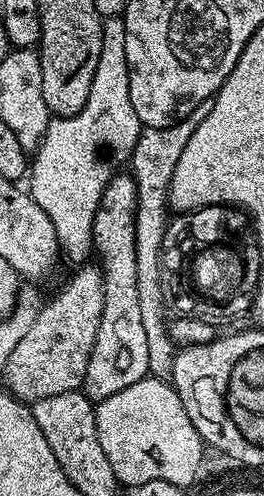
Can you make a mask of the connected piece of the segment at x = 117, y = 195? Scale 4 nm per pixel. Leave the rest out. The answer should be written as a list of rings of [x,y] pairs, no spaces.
[[[129,172],[115,173],[110,183],[100,196],[100,204],[96,208],[92,232],[94,233],[93,253],[98,254],[97,265],[102,271],[104,284],[104,308],[100,316],[100,328],[96,332],[96,344],[92,348],[92,356],[88,360],[88,372],[84,383],[84,393],[91,402],[97,404],[108,396],[116,396],[116,392],[124,392],[128,384],[136,384],[150,374],[148,368],[148,336],[144,333],[144,320],[140,313],[140,288],[136,276],[136,208],[138,193],[134,183],[134,175]]]

